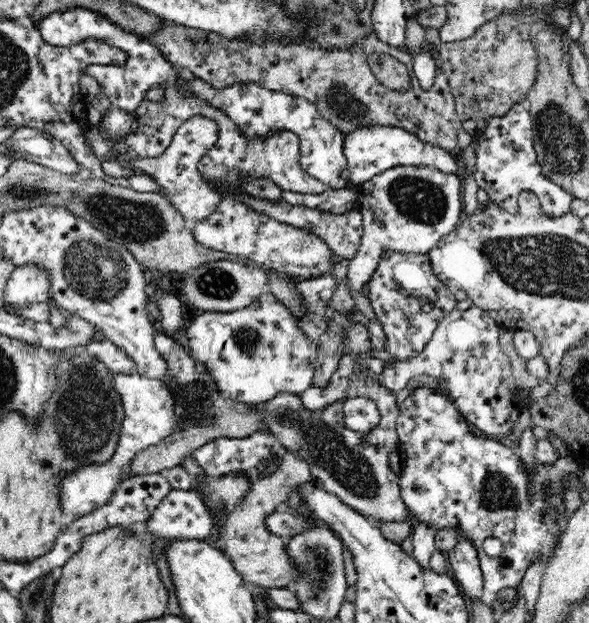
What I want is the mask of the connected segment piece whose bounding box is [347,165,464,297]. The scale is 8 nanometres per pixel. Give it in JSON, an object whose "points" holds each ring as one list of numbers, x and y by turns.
{"points":[[410,165,392,167,362,183,362,188,357,193,356,209,363,217,364,229,356,256,347,263,348,288,357,290,367,297,367,282,374,274,384,250,403,251,406,254,429,254,433,248,436,248,445,234,450,234,456,229,464,213,460,195,460,188,463,188,462,181,455,174,442,173,428,166]]}

